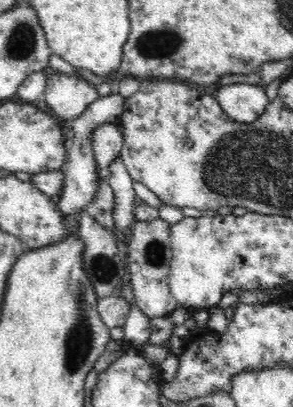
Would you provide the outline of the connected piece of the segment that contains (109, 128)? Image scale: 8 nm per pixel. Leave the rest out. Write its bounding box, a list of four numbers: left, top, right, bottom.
[91,123,123,182]

